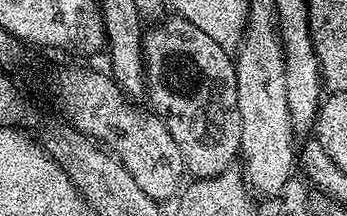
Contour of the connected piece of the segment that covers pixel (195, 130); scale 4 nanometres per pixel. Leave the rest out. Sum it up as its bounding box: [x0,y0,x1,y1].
[144,16,240,179]

